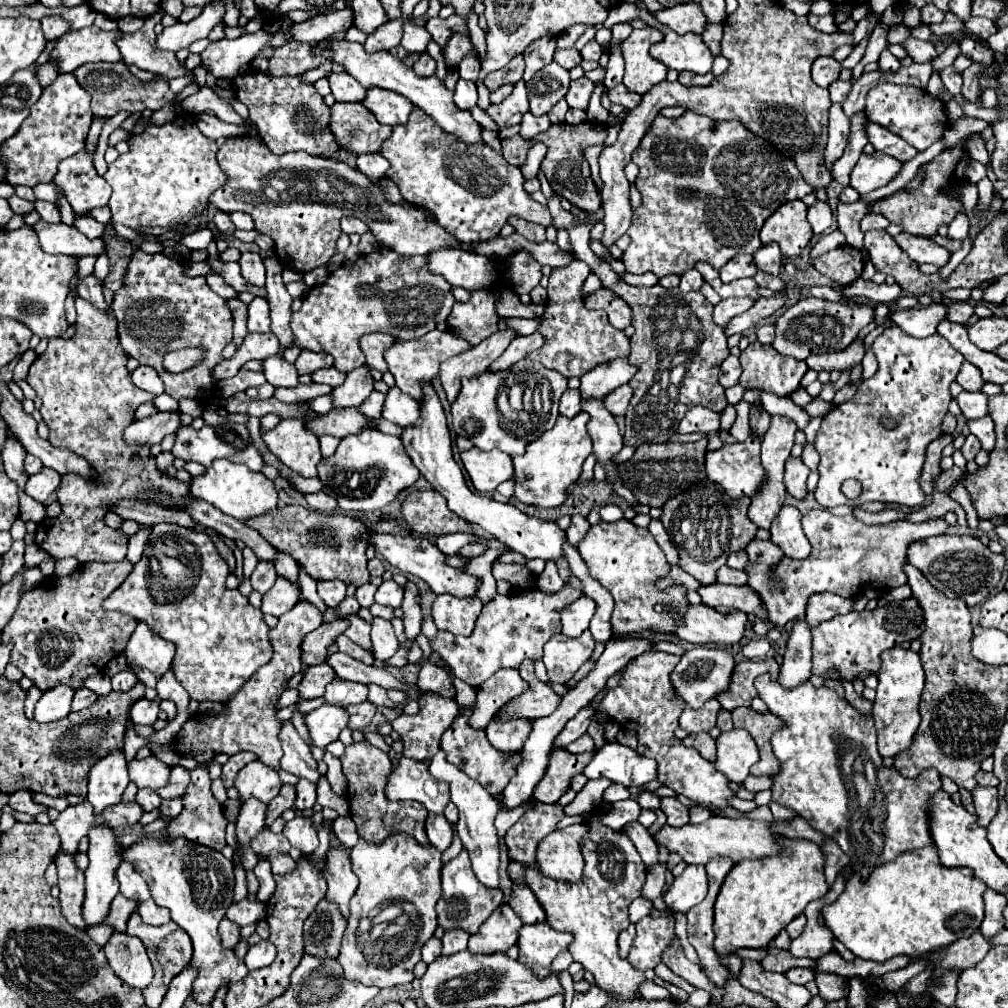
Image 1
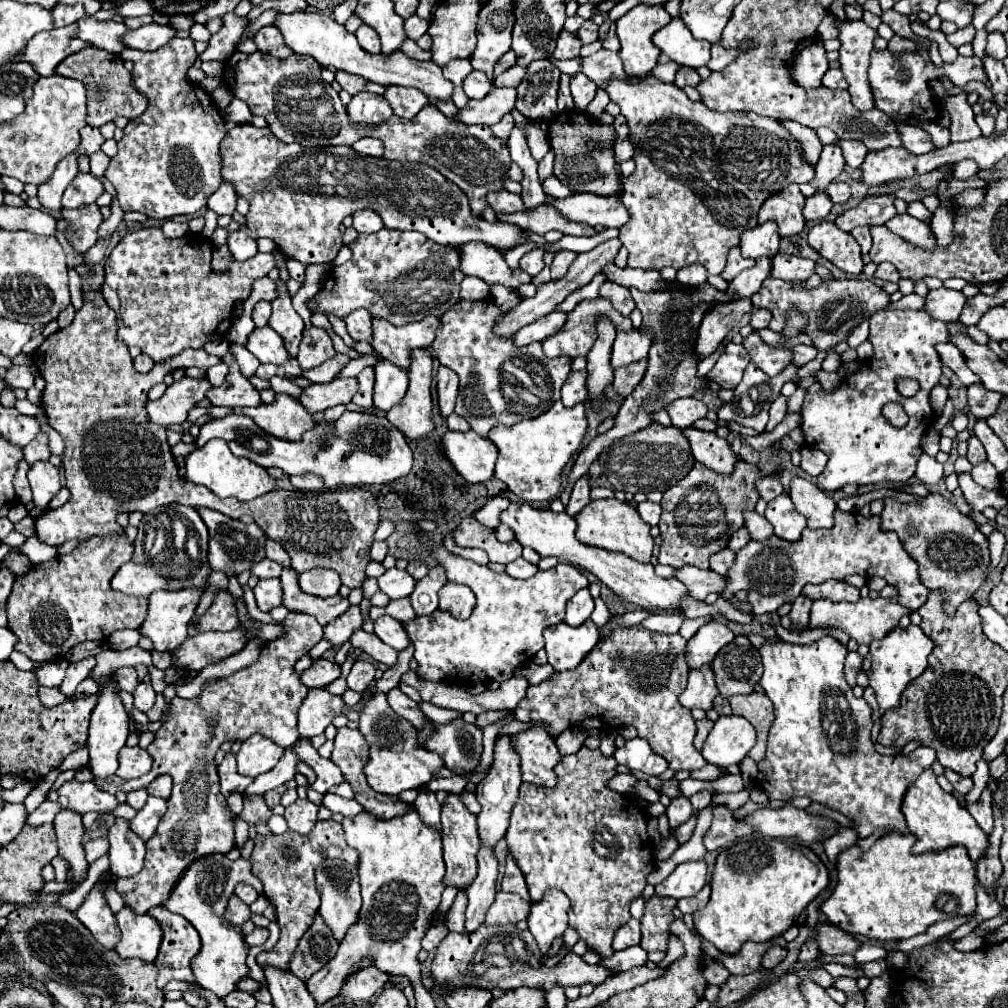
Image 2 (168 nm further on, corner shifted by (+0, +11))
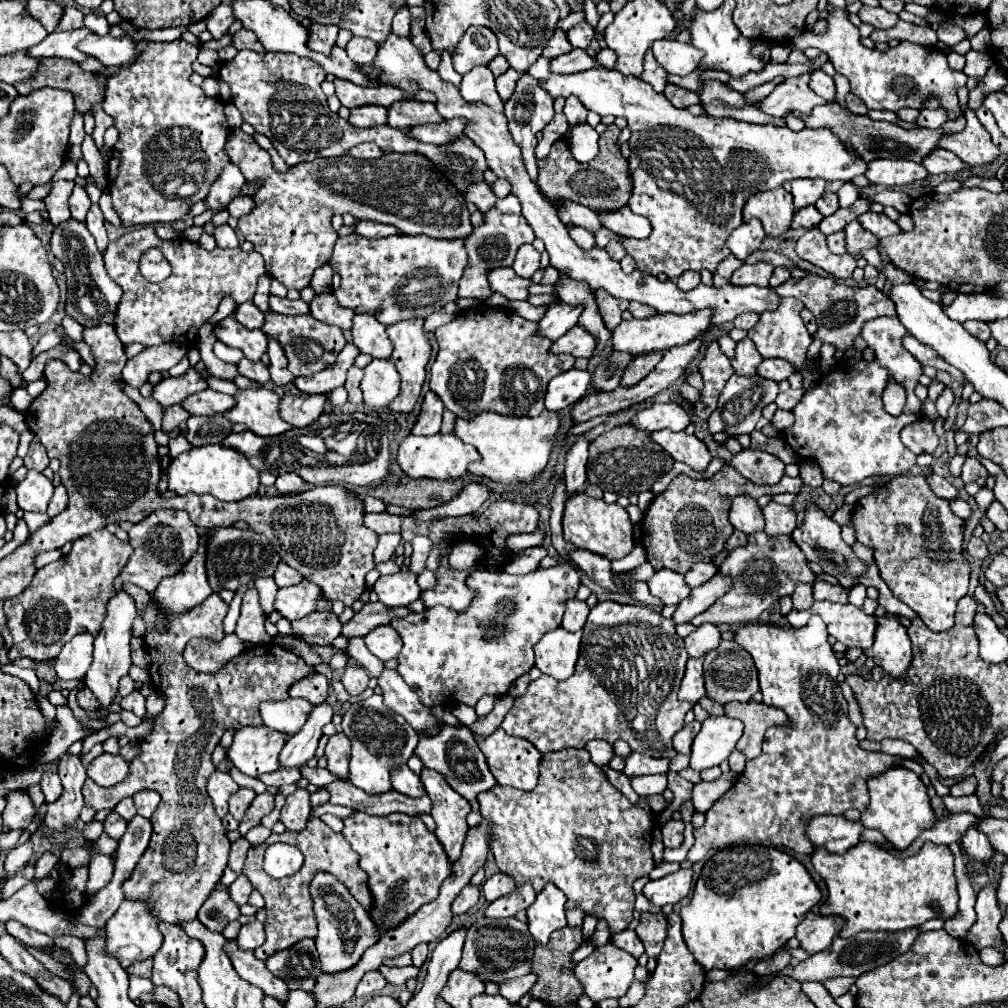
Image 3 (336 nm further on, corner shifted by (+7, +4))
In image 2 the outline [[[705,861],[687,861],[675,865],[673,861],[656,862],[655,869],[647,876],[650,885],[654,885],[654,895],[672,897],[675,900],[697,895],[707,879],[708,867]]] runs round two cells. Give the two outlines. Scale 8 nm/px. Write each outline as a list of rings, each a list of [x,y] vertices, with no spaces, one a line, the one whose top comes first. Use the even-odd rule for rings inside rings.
[[[673,861],[656,862],[655,869],[653,872],[647,876],[647,881],[650,885],[659,885],[659,883],[663,883],[667,877],[669,877],[670,873],[677,867]]]
[[[698,860],[677,865],[663,883],[654,885],[654,895],[660,898],[672,897],[675,900],[697,895],[703,886],[709,883],[708,867],[705,863],[703,860]]]

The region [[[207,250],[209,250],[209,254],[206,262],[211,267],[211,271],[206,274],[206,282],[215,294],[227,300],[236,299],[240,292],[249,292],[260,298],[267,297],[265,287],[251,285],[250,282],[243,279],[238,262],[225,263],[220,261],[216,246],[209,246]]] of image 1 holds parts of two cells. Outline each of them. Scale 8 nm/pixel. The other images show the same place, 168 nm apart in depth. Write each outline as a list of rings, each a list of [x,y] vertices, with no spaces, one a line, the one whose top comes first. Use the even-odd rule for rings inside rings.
[[[209,246],[207,250],[209,250],[208,258],[206,259],[207,265],[211,267],[211,270],[221,272],[227,284],[232,286],[237,293],[249,292],[255,297],[267,297],[267,290],[265,287],[251,285],[250,282],[243,279],[238,262],[225,263],[220,261],[220,259],[218,259],[218,249],[216,246]]]
[[[213,270],[208,271],[208,274],[206,274],[206,282],[207,285],[209,285],[209,288],[211,288],[215,294],[222,296],[222,298],[230,300],[236,299],[238,296],[238,293],[232,288],[232,286],[229,286],[224,280],[221,272]]]

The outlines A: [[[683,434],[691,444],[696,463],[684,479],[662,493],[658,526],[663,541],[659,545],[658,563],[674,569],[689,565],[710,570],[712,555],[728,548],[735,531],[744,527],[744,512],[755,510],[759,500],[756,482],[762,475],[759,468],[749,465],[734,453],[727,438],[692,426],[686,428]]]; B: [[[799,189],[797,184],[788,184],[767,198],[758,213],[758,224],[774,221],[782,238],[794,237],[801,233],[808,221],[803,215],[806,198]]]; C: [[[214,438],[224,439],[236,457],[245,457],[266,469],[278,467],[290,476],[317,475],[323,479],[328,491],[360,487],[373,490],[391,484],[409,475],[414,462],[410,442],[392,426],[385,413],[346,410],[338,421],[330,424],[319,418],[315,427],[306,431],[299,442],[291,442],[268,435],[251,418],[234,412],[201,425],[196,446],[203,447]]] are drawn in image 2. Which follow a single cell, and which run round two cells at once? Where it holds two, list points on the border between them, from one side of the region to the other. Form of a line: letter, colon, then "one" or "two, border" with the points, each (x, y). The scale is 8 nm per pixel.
A: two, border (741, 460), (735, 465), (734, 470), (727, 475), (720, 474), (701, 462), (696, 462)
B: one
C: one

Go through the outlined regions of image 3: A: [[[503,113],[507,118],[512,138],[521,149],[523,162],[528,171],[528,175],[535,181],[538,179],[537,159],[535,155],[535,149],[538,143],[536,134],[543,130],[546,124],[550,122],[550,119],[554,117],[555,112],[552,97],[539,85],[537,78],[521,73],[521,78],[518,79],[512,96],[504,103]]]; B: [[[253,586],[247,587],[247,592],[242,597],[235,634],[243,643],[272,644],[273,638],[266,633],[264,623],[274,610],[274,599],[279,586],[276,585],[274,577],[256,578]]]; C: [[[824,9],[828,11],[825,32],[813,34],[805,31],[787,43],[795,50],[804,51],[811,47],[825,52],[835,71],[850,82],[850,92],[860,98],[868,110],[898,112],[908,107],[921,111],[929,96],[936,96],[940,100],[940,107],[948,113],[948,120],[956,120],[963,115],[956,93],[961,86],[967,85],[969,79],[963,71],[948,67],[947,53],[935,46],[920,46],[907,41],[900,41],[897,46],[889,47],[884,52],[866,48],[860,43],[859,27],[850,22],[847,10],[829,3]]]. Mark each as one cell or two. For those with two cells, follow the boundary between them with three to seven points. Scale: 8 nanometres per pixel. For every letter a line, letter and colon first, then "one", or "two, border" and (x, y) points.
A: one
B: two, border (252, 587), (257, 593), (261, 610), (267, 615)
C: one

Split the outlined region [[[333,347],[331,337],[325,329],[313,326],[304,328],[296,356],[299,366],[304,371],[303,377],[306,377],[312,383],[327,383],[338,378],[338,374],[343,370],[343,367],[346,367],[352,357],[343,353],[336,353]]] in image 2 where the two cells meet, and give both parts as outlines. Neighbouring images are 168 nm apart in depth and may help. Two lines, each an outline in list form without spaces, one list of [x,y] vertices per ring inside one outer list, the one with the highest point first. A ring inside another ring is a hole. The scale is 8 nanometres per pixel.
[[[320,327],[304,328],[301,343],[296,356],[303,371],[318,367],[335,356],[333,342],[328,332]]]
[[[336,353],[333,358],[327,362],[320,363],[318,367],[303,372],[303,377],[306,377],[312,383],[327,383],[338,378],[338,374],[346,367],[352,357],[343,353]]]

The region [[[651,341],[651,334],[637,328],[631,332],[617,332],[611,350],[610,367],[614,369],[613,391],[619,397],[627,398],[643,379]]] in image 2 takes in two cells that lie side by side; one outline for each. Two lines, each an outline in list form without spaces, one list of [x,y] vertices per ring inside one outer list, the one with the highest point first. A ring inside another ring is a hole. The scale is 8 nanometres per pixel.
[[[637,328],[631,332],[617,332],[611,350],[610,367],[617,370],[618,367],[648,358],[651,341],[651,334]]]
[[[644,358],[614,370],[612,385],[616,395],[619,395],[621,398],[627,398],[627,396],[631,395],[645,375],[647,363],[648,358]]]

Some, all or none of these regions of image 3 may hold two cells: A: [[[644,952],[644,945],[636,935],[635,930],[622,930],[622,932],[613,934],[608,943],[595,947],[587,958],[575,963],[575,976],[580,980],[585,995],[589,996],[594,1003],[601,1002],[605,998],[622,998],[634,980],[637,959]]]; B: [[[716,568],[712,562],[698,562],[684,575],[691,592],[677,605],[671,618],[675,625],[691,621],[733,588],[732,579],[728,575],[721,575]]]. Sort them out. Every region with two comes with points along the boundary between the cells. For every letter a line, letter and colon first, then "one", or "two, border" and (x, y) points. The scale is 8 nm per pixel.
A: two, border (609, 942), (623, 949), (637, 958)
B: two, border (718, 573), (715, 573), (702, 584), (696, 585), (691, 589)

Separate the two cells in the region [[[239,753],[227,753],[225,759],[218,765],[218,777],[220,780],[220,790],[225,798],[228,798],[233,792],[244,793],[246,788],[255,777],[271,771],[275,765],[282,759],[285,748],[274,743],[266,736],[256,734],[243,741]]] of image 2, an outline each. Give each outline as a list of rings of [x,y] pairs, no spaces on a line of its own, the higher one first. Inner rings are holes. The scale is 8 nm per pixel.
[[[260,734],[252,735],[242,744],[236,755],[238,773],[252,779],[275,768],[285,752],[284,747]]]
[[[227,753],[225,759],[218,765],[218,777],[220,780],[220,790],[225,798],[233,792],[244,793],[246,788],[253,781],[252,777],[240,775],[236,755]]]

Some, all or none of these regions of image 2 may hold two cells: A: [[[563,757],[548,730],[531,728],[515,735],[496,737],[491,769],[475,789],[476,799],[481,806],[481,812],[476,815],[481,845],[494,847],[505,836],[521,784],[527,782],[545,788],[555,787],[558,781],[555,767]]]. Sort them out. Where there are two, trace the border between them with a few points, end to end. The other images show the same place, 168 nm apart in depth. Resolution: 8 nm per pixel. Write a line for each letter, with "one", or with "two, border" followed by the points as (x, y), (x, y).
A: two, border (513, 735), (511, 744), (519, 758), (519, 769), (523, 782)

